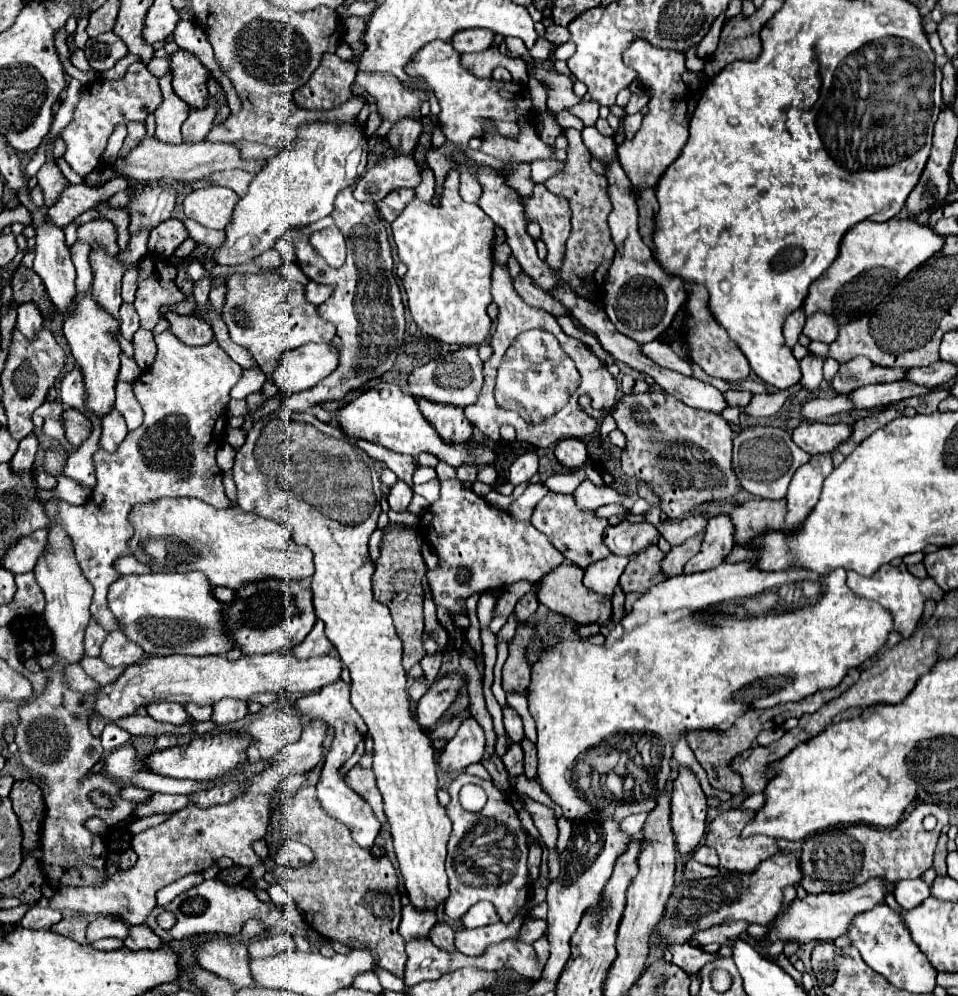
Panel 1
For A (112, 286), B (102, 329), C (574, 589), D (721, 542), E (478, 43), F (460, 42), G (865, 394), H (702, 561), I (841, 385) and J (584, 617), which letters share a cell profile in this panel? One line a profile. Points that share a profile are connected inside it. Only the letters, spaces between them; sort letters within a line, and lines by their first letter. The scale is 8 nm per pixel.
A
B
C J
D H
E F
G
I

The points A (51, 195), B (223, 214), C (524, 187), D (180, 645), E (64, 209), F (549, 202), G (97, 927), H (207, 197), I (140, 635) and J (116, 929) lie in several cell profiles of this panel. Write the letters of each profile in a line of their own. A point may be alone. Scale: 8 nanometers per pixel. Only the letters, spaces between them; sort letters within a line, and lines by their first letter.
A
B H
C
D I
E
F
G J

